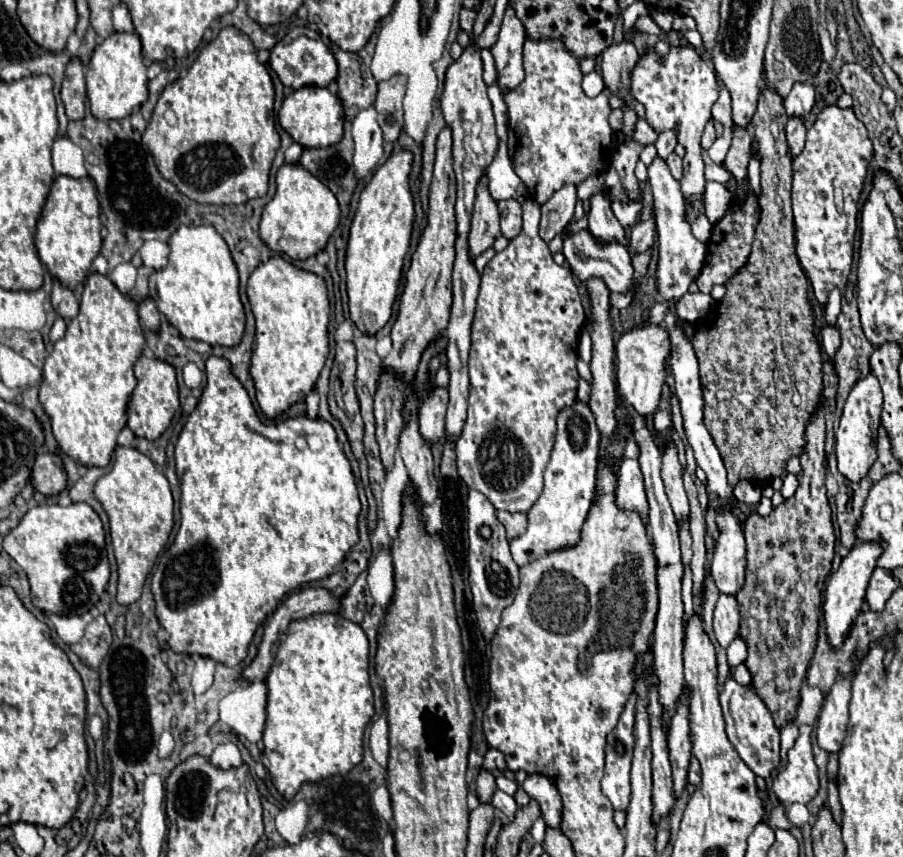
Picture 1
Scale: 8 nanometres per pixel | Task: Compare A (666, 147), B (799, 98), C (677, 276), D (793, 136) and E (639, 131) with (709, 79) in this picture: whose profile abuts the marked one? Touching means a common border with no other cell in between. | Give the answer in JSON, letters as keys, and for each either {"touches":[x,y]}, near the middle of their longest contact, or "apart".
{"A":{"touches":[671,129]},"B":"apart","C":{"touches":[682,194]},"D":"apart","E":{"touches":[650,125]}}

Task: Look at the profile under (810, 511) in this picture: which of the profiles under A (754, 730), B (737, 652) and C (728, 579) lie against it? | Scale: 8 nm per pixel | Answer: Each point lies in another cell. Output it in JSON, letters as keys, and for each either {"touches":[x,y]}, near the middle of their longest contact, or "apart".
{"A":{"touches":[766,706]},"B":{"touches":[746,645]},"C":{"touches":[745,561]}}

